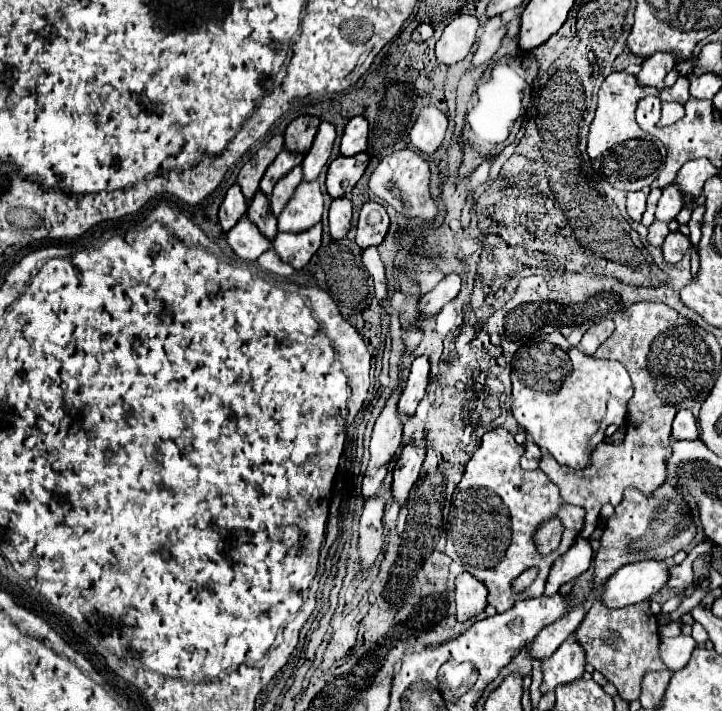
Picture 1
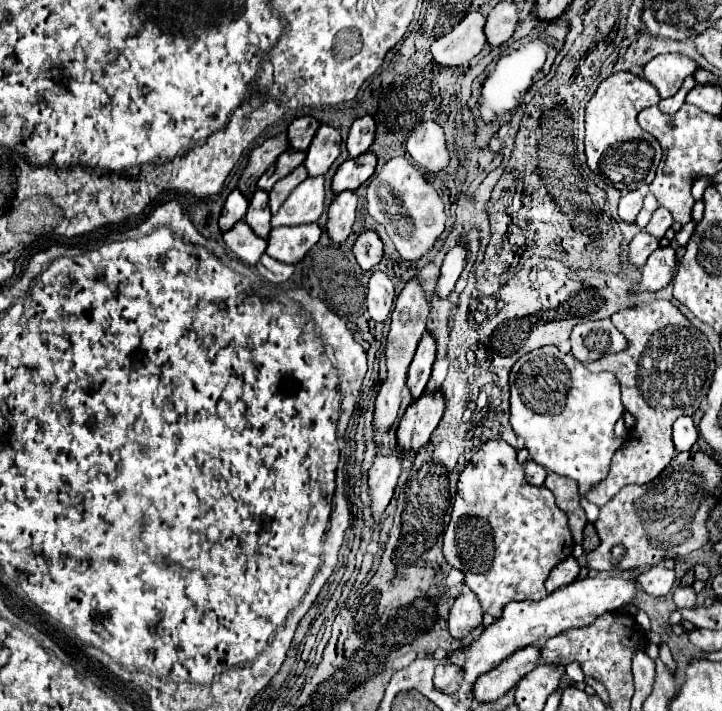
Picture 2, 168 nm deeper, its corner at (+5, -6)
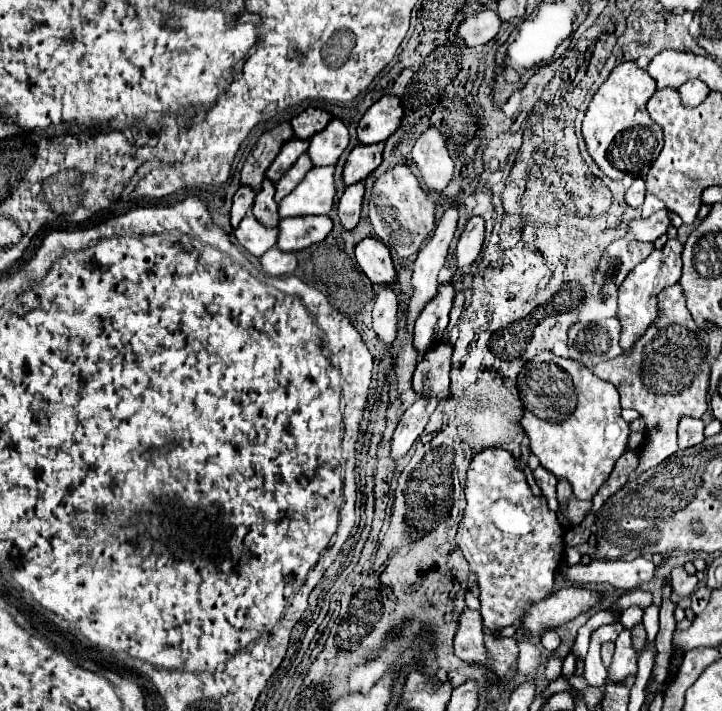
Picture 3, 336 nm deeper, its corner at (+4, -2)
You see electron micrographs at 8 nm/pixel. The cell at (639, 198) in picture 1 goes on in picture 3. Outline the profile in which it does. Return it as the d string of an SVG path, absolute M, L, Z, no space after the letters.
M637 178L637 180L631 184L631 188L627 190L625 200L627 200L627 204L629 204L631 208L639 208L639 206L643 204L643 198L645 198L645 182L643 182L641 178Z

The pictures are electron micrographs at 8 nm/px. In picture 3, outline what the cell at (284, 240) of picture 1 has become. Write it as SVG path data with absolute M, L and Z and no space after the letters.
M295 216L279 224L279 250L295 252L321 242L331 232L333 222L329 216Z

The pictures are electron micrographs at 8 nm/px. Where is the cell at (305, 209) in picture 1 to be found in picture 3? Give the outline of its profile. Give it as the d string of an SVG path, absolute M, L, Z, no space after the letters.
M315 166L279 206L279 216L329 214L335 198L335 166Z

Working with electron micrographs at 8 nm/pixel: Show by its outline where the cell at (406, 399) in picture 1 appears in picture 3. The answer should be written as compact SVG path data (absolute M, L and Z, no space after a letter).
M451 282L439 284L437 296L425 306L425 310L421 310L415 322L415 338L413 338L415 348L419 350L421 356L443 338L449 320L449 310L453 306L453 296L455 288Z

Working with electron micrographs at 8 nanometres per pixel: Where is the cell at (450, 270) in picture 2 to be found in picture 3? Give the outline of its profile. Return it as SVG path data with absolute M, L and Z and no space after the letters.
M473 216L459 242L457 242L457 266L461 268L463 264L473 264L481 252L483 246L483 238L485 238L485 222L481 216Z

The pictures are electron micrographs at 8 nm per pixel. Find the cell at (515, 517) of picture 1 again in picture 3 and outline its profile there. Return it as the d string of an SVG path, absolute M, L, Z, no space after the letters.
M487 448L477 454L467 470L467 510L459 524L457 544L467 558L471 572L477 576L481 588L481 616L491 634L499 634L501 628L519 624L523 614L535 602L547 598L553 590L555 570L563 558L563 528L557 514L547 508L543 496L535 496L527 484L523 470L515 466L515 458L501 448Z

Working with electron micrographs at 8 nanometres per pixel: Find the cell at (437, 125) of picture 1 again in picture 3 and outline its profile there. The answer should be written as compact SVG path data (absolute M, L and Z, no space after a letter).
M429 128L413 146L413 162L429 192L443 192L453 176L453 160L447 152L443 134Z

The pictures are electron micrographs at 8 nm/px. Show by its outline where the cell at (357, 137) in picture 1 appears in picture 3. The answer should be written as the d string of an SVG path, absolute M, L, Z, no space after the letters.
M383 96L375 102L359 122L357 136L361 144L377 144L387 140L401 124L403 106L397 96Z

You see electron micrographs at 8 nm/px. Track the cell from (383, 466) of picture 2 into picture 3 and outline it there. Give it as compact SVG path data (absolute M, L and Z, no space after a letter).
M417 396L413 406L409 406L405 410L405 414L401 416L399 426L397 426L395 434L393 434L391 456L395 460L401 460L409 452L413 442L425 430L427 422L429 422L429 416L431 416L429 414L429 398L427 396Z

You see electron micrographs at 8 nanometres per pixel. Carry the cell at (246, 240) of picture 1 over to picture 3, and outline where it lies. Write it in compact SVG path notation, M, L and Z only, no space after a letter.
M251 212L241 220L235 236L239 244L253 256L261 256L277 244L277 228L265 228L261 222L257 222L257 218L253 218Z

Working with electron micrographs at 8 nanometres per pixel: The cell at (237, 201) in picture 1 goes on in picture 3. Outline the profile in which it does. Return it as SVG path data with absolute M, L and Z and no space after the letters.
M241 186L241 188L235 192L233 208L231 208L231 224L233 224L233 228L239 226L239 222L241 222L243 216L247 214L247 210L253 206L253 200L255 200L255 192L253 192L251 186Z

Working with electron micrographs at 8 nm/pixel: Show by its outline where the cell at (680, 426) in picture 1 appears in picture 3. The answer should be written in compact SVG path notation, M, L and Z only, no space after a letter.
M681 418L681 422L679 422L679 448L689 448L695 444L701 444L705 440L703 428L705 428L703 420Z

